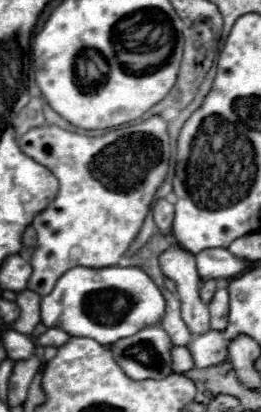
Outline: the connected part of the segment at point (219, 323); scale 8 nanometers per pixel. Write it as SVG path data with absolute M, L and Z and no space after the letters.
M219 287L213 301L209 303L211 311L211 329L225 329L227 327L227 315L229 315L229 295L225 287Z

